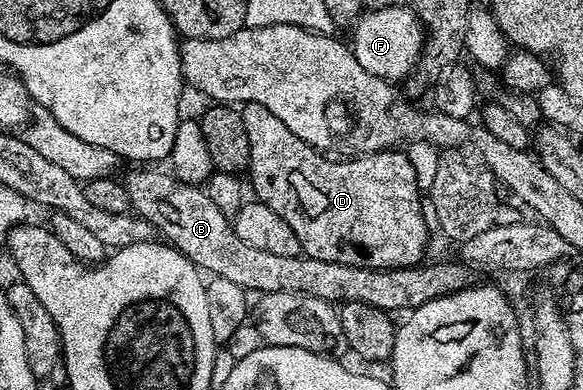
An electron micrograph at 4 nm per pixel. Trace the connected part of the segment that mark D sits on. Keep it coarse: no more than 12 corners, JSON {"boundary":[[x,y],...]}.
{"boundary":[[240,107],[256,201],[301,253],[394,270],[429,226],[408,156],[338,160]]}

